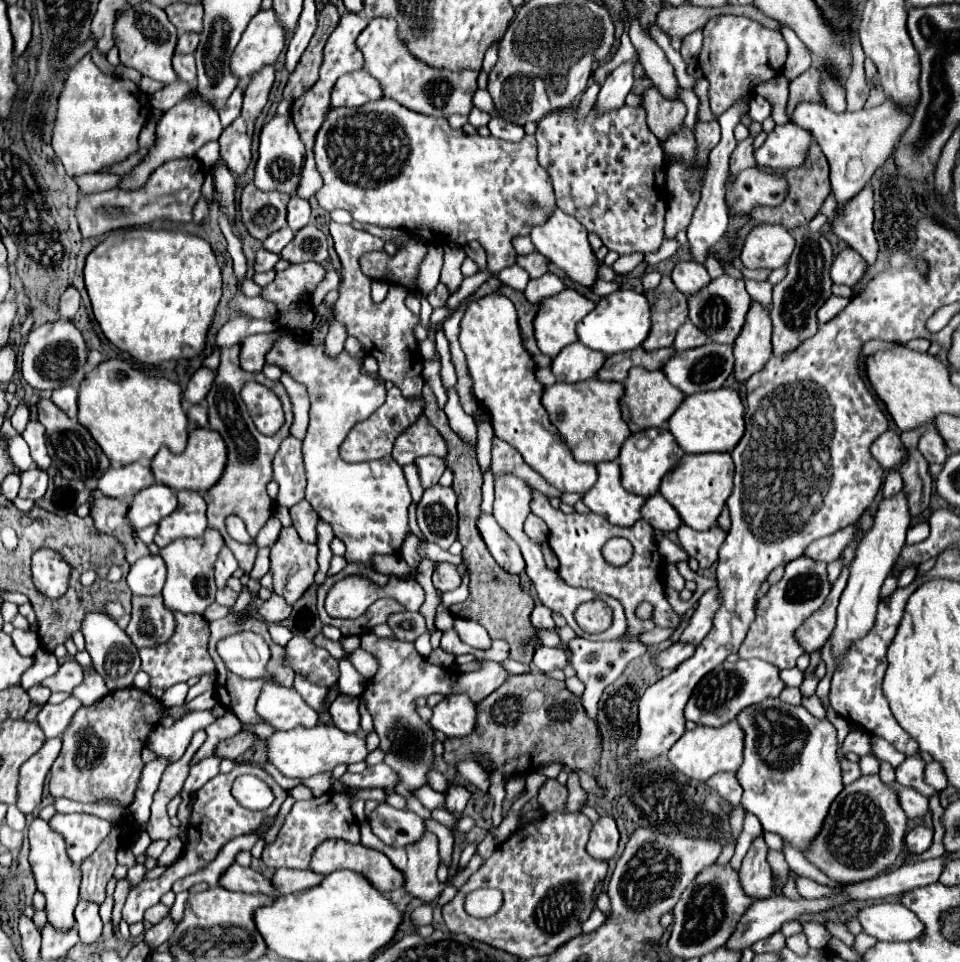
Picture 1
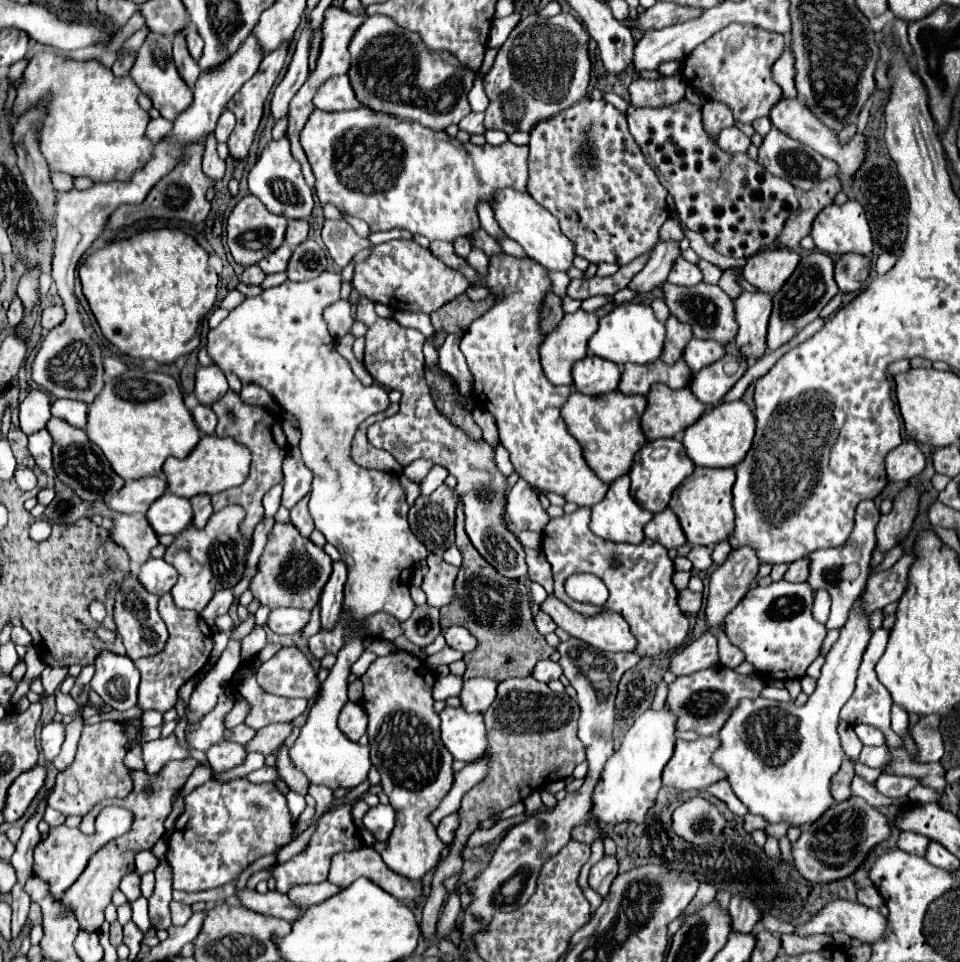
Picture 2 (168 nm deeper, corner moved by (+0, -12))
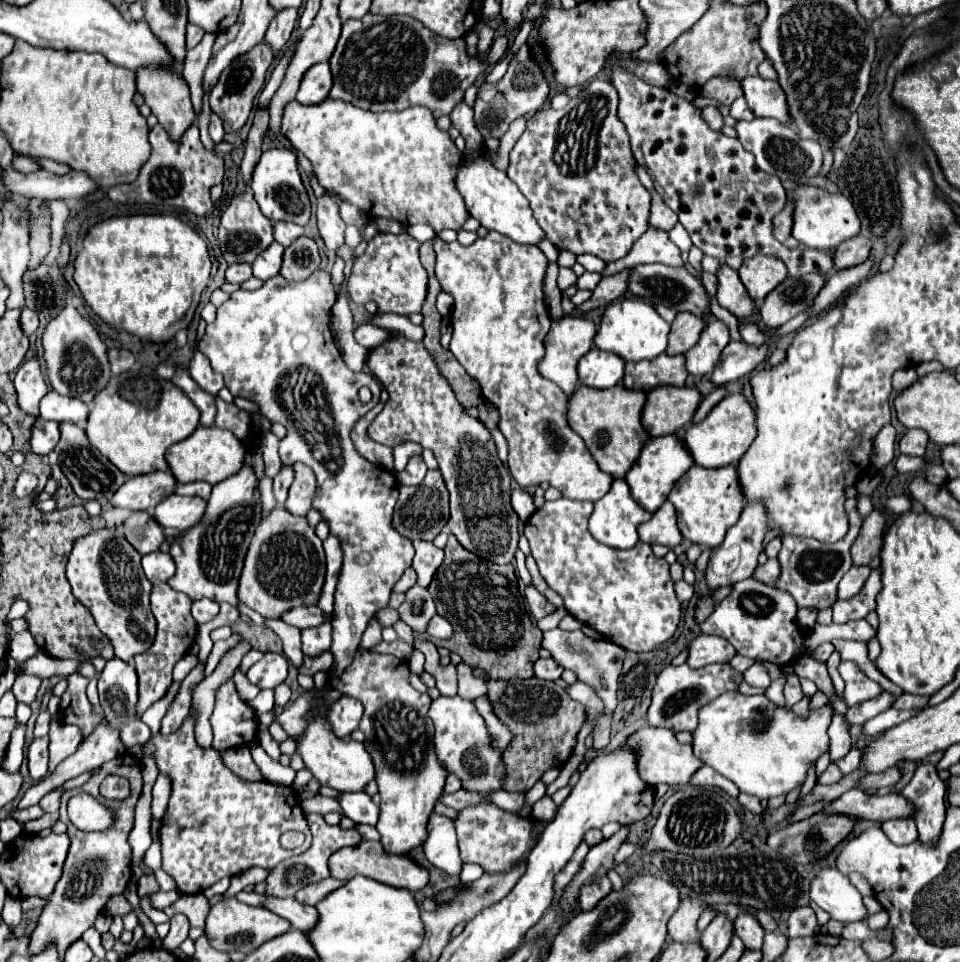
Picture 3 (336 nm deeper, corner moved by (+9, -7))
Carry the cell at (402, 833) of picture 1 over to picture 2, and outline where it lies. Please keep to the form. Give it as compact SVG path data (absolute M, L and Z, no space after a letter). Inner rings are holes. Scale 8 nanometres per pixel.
M378 804L364 814L362 822L378 840L386 840L394 828L394 808L390 804Z

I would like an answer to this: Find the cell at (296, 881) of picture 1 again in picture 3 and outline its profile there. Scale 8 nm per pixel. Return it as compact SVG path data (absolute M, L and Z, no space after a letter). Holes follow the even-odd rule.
M327 877L327 879L323 879L323 881L309 883L309 885L303 887L301 891L297 891L295 899L297 899L299 903L303 903L303 905L315 905L315 903L321 901L325 895L329 895L331 891L335 891L339 885L345 885L345 881Z

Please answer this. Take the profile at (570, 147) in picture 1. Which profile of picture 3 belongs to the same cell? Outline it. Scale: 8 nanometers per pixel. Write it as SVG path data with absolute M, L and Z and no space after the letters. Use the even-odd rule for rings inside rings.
M597 77L583 93L573 97L567 107L539 109L531 119L527 119L527 129L513 147L507 169L509 179L529 199L533 215L545 231L545 237L557 249L565 249L575 255L591 253L605 263L617 261L631 251L633 243L643 235L643 231L647 231L651 213L651 195L637 177L637 161L631 155L627 133L615 115L617 103L615 87Z

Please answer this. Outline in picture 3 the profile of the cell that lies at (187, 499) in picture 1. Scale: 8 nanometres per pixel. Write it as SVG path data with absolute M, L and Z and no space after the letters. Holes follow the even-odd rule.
M193 481L193 483L187 483L187 485L179 485L179 487L175 489L175 493L179 493L179 495L189 495L189 497L209 499L211 485L205 483L205 481Z

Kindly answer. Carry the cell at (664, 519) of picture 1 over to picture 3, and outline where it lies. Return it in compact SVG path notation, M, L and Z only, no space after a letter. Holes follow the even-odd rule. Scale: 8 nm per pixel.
M665 501L649 521L639 525L639 539L643 543L661 543L667 547L677 547L681 543L681 533L677 529L677 513L675 507Z

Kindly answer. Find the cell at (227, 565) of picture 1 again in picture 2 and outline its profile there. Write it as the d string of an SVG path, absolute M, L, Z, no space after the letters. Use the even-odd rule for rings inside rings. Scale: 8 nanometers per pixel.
M218 590L218 592L212 596L212 600L208 602L208 606L204 608L204 612L200 612L200 616L204 618L204 622L212 628L212 632L216 632L214 620L230 610L232 600L234 600L234 598L232 598L232 592L230 592L230 590Z

